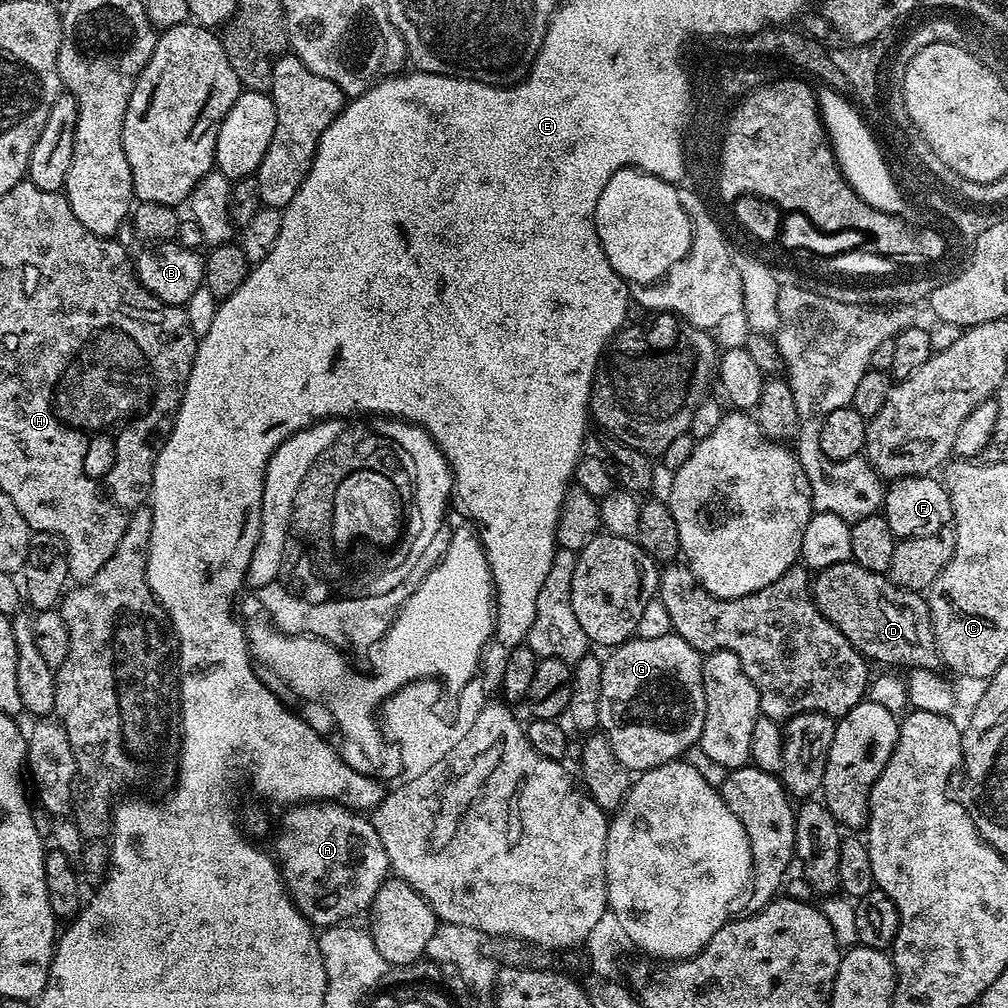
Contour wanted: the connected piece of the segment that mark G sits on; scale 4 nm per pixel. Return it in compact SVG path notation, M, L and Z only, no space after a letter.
M669 634L662 638L646 638L645 640L633 638L627 644L621 644L609 656L612 657L603 661L599 727L602 729L602 735L610 742L610 746L614 750L614 758L618 758L622 767L639 774L645 772L647 768L657 768L663 764L669 764L671 760L679 760L687 753L689 748L699 745L702 726L706 718L706 698L704 697L704 683L702 682L704 662L701 653L696 652L694 646L690 646L690 642L686 642L675 634Z

